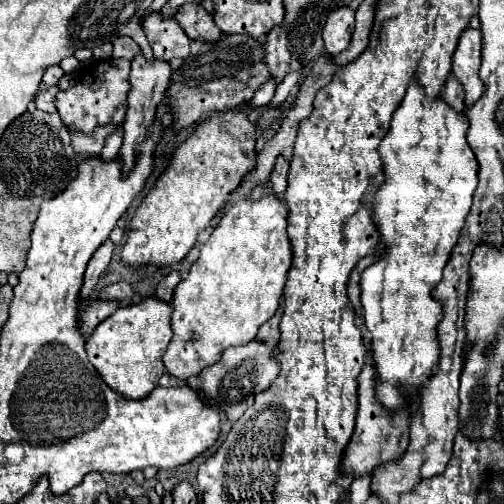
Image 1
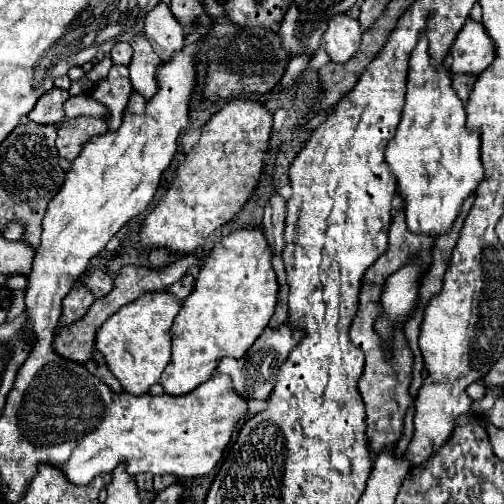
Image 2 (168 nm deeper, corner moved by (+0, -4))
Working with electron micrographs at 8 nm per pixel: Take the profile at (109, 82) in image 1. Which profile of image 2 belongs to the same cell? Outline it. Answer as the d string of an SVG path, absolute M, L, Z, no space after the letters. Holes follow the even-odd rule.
M76 95L76 97L70 97L66 103L64 103L64 111L66 111L66 117L72 119L72 117L80 117L80 115L90 115L90 117L108 117L108 111L102 103L94 101L92 97L88 95Z

